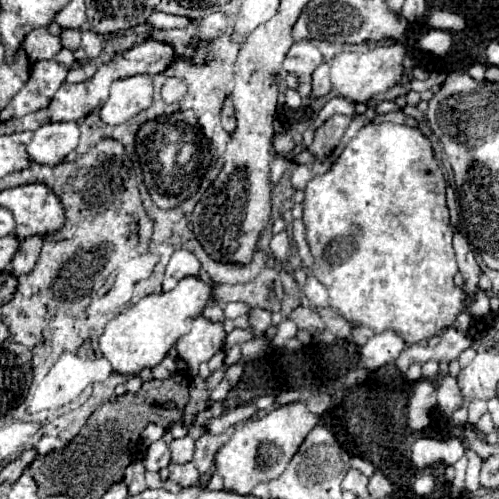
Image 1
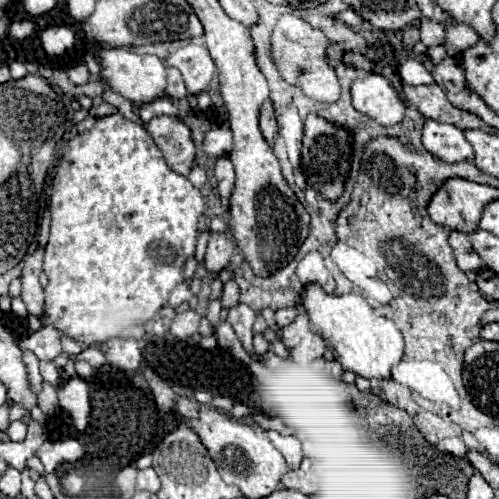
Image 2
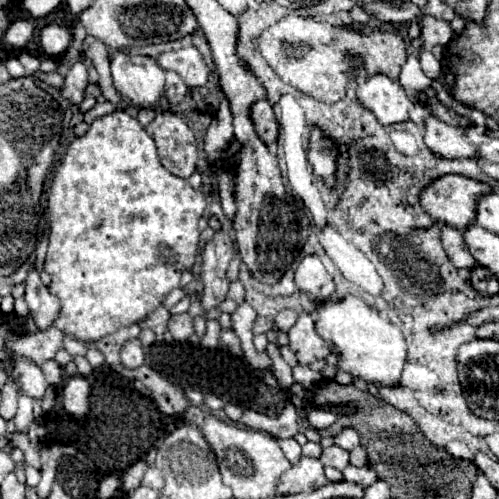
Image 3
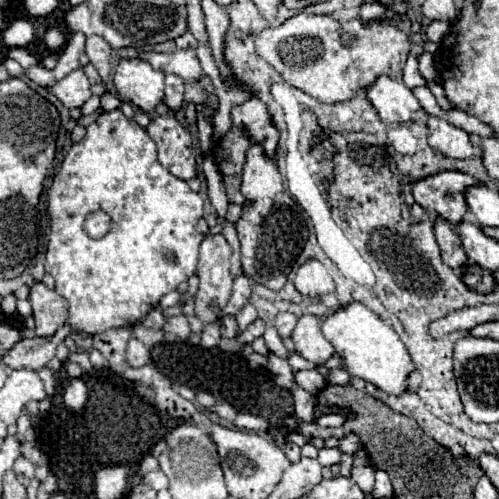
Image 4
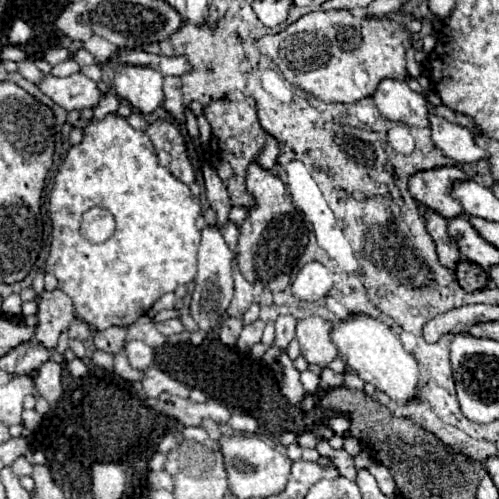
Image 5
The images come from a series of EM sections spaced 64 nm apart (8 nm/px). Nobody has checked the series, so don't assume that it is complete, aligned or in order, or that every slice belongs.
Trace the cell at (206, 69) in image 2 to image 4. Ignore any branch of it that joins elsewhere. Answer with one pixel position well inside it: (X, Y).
(186, 66)

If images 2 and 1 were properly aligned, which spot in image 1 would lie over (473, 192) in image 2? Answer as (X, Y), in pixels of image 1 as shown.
(25, 192)

